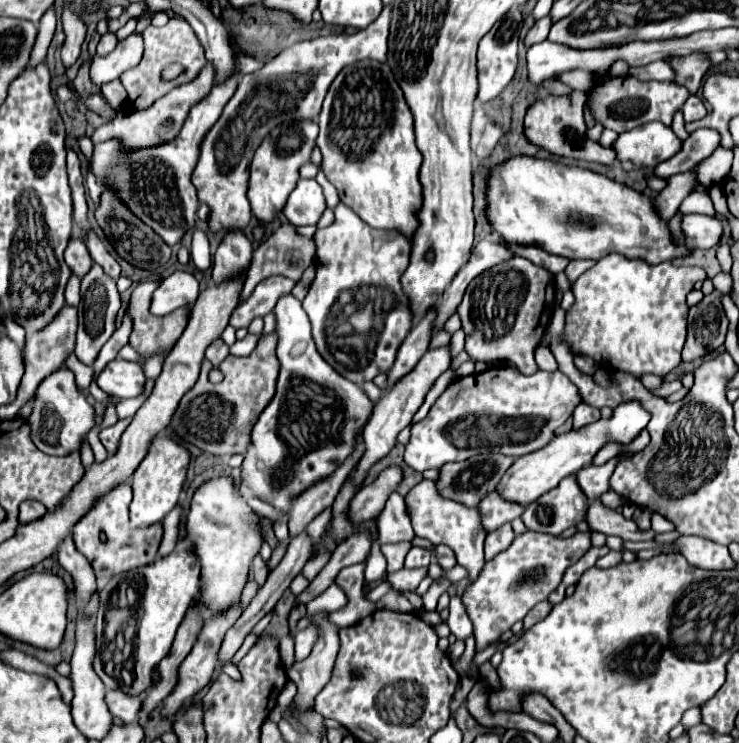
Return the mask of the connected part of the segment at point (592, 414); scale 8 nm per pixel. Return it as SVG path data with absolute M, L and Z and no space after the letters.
M578 405L574 409L574 429L580 429L584 425L590 425L594 421L598 421L602 415L600 415L600 409L596 407L590 407L590 405Z

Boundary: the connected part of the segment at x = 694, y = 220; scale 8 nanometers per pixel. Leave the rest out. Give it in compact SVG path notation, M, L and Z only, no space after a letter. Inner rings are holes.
M684 215L682 231L686 241L698 249L712 249L722 239L722 221L714 215Z

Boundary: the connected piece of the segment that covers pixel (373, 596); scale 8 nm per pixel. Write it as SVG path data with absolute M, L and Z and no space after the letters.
M376 581L374 583L365 582L364 596L370 601L377 602L385 594L391 591L391 586L384 581Z

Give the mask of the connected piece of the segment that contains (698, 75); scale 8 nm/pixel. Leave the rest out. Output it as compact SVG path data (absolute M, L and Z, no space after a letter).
M706 53L688 57L670 57L668 63L674 69L674 83L686 87L692 95L700 91L702 81L712 67L712 61Z

